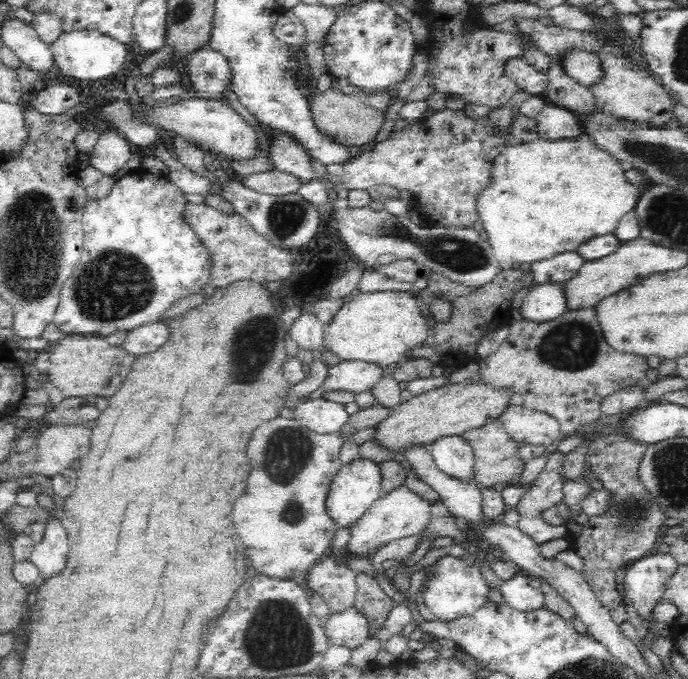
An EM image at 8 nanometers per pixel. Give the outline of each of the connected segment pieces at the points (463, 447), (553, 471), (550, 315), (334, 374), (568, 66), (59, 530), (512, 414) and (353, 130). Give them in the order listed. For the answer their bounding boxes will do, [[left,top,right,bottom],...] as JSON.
[[430,434,474,478],[514,452,568,546],[520,280,568,322],[310,362,388,398],[554,48,602,88],[32,518,70,580],[500,406,562,446],[310,88,386,146]]

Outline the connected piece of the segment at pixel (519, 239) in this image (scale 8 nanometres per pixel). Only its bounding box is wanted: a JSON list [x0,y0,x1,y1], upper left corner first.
[474,134,642,270]

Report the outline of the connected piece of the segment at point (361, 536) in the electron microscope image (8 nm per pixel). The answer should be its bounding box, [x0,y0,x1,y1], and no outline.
[346,482,432,556]

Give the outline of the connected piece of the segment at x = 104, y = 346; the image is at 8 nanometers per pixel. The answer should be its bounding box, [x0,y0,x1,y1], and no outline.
[44,334,136,398]

